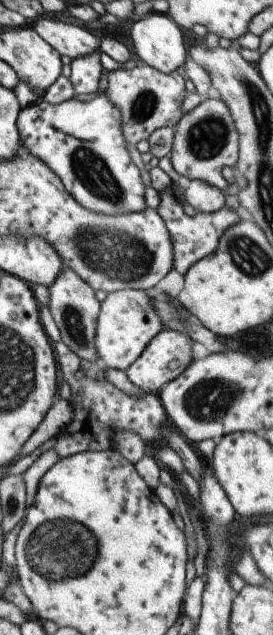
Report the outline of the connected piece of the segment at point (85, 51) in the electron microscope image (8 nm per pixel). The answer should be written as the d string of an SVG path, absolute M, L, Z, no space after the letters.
M42 16L34 23L34 29L59 55L72 60L98 51L99 40L83 27Z

